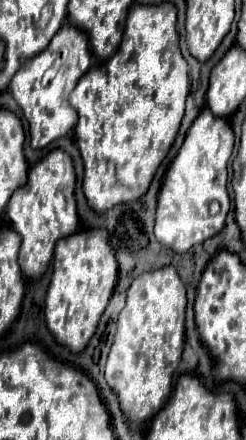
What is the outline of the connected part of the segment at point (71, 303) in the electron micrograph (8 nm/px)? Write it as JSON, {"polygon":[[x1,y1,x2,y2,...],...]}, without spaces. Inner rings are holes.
{"polygon":[[78,230,56,242,52,278,46,292,46,324,60,344,66,344,72,352,86,348,108,306,116,278,118,266,106,230]]}

